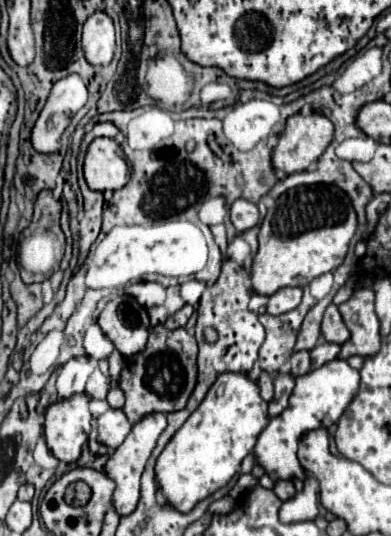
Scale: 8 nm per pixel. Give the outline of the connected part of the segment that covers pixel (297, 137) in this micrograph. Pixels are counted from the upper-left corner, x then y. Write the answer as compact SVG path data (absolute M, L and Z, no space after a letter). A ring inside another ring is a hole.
M294 114L288 118L284 132L280 134L280 140L276 144L276 148L272 150L272 164L276 170L282 170L284 174L294 174L294 172L304 172L312 162L316 162L324 150L328 148L330 140L334 136L334 126L332 122L322 116L322 114Z

